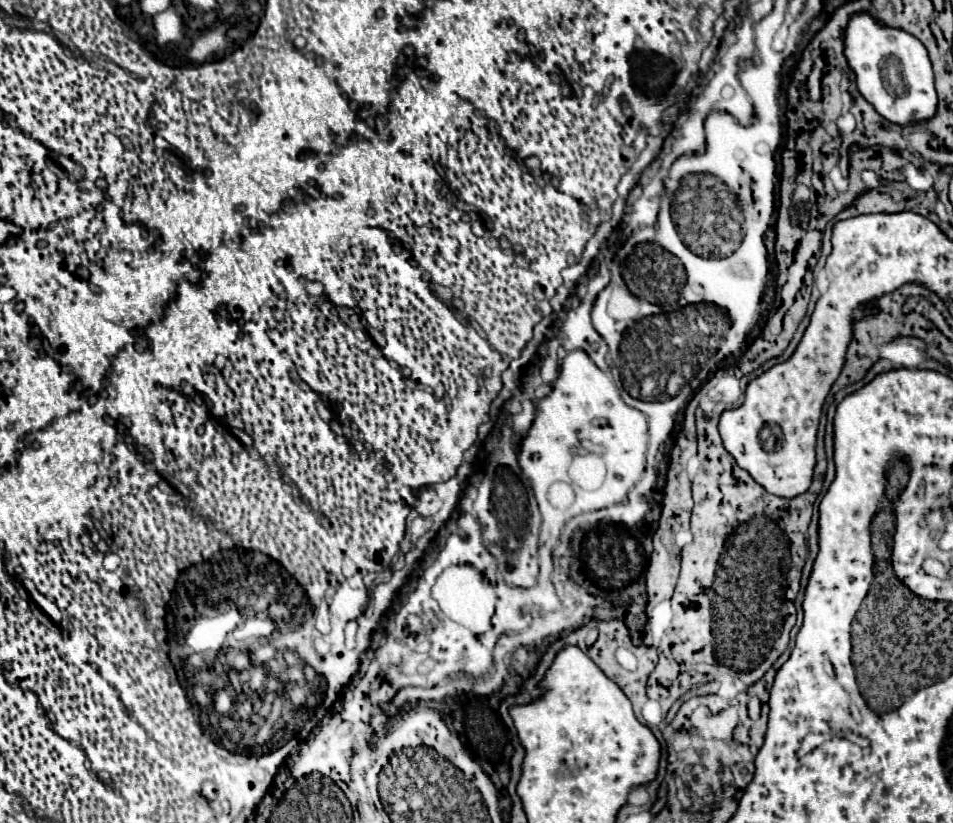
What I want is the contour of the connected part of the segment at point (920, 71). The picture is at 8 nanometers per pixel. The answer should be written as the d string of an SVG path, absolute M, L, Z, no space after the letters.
M855 14L845 30L845 56L855 72L861 96L891 124L927 122L937 112L931 60L925 46L911 34L881 26L871 14Z

